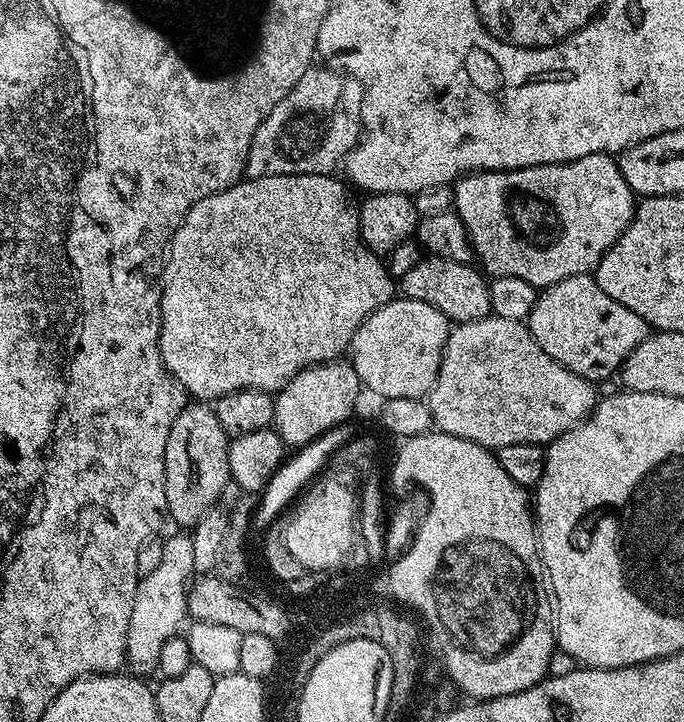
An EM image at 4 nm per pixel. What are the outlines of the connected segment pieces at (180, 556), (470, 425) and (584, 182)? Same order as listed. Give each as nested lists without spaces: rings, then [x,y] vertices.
[[[184,532],[177,533],[165,537],[157,569],[151,574],[142,576],[136,583],[130,629],[127,630],[125,657],[127,663],[130,666],[132,664],[134,668],[132,670],[137,673],[153,671],[156,668],[162,646],[179,633],[188,616],[188,583],[195,573],[196,559],[191,535]]]
[[[490,315],[478,322],[457,324],[449,331],[448,341],[444,347],[442,362],[438,370],[438,378],[434,382],[432,391],[426,397],[426,403],[429,410],[432,411],[433,425],[439,431],[454,434],[458,438],[466,438],[470,442],[478,442],[483,448],[495,450],[502,446],[510,446],[510,442],[534,442],[541,446],[547,446],[564,432],[569,432],[571,428],[575,428],[577,424],[581,424],[592,415],[592,410],[598,403],[598,395],[596,396],[596,392],[592,388],[595,388],[593,381],[574,374],[569,368],[562,366],[554,358],[550,358],[550,354],[546,354],[546,350],[542,350],[542,346],[538,346],[538,342],[532,337],[532,332],[527,323]]]
[[[606,152],[590,154],[586,158],[578,158],[577,160],[568,160],[565,164],[543,164],[542,166],[530,166],[518,170],[506,170],[505,172],[469,172],[467,176],[462,176],[455,181],[455,188],[456,204],[454,204],[454,210],[462,218],[468,236],[472,239],[472,250],[479,267],[492,278],[498,276],[526,278],[526,282],[530,282],[538,290],[549,288],[554,282],[562,282],[571,276],[583,276],[591,273],[600,263],[600,259],[608,253],[610,246],[614,246],[617,238],[624,233],[626,226],[632,220],[634,211],[632,188],[626,182],[626,178],[622,178],[619,163]]]

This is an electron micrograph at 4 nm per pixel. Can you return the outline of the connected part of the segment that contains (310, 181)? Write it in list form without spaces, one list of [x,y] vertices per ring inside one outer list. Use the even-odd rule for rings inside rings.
[[[278,174],[253,180],[244,178],[226,190],[202,198],[202,202],[198,202],[184,216],[166,249],[160,290],[160,357],[164,369],[172,373],[189,397],[200,402],[215,402],[219,396],[247,388],[275,394],[302,370],[341,359],[351,349],[354,334],[366,317],[386,306],[397,295],[398,288],[387,263],[362,242],[358,226],[360,209],[348,193],[349,185],[343,179],[340,181],[336,178],[332,174]]]

